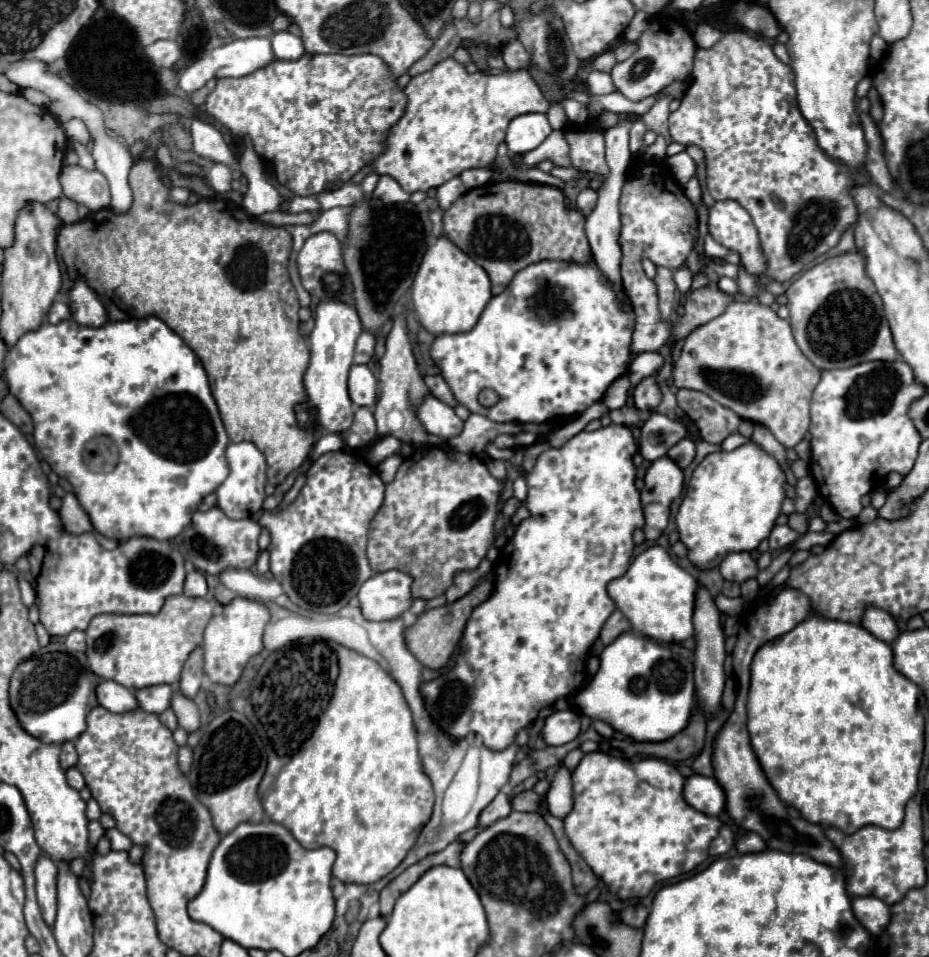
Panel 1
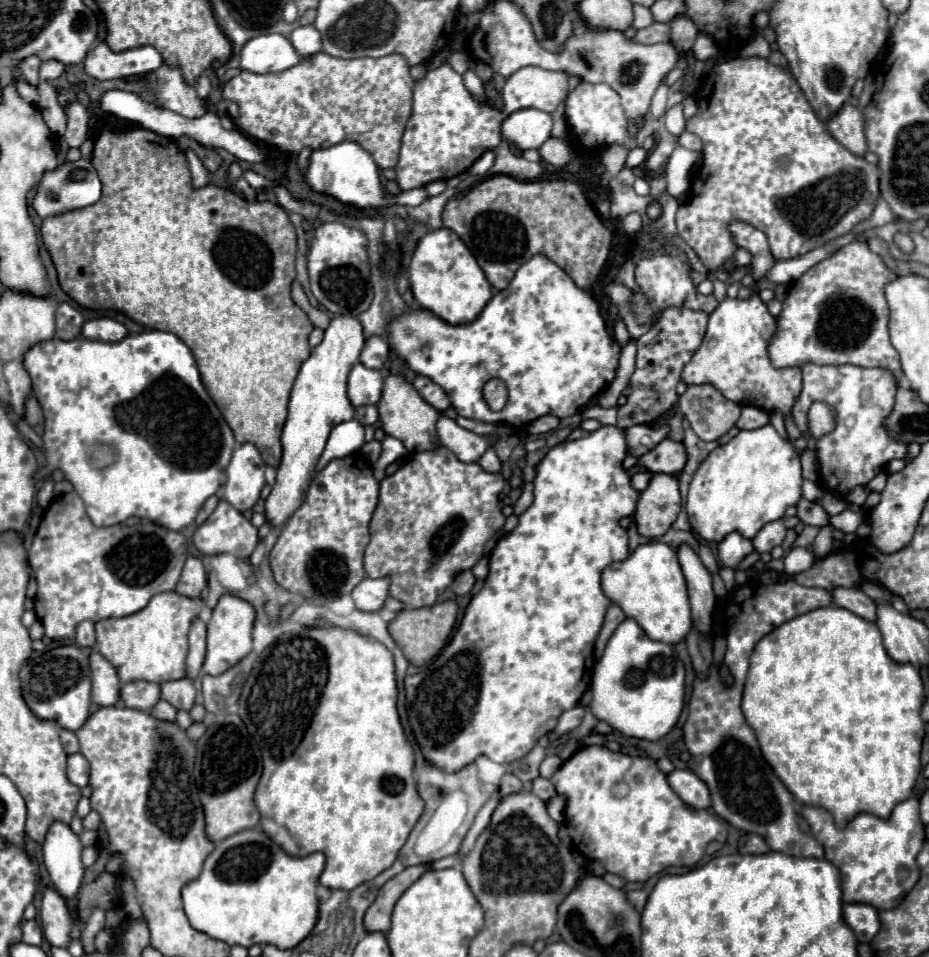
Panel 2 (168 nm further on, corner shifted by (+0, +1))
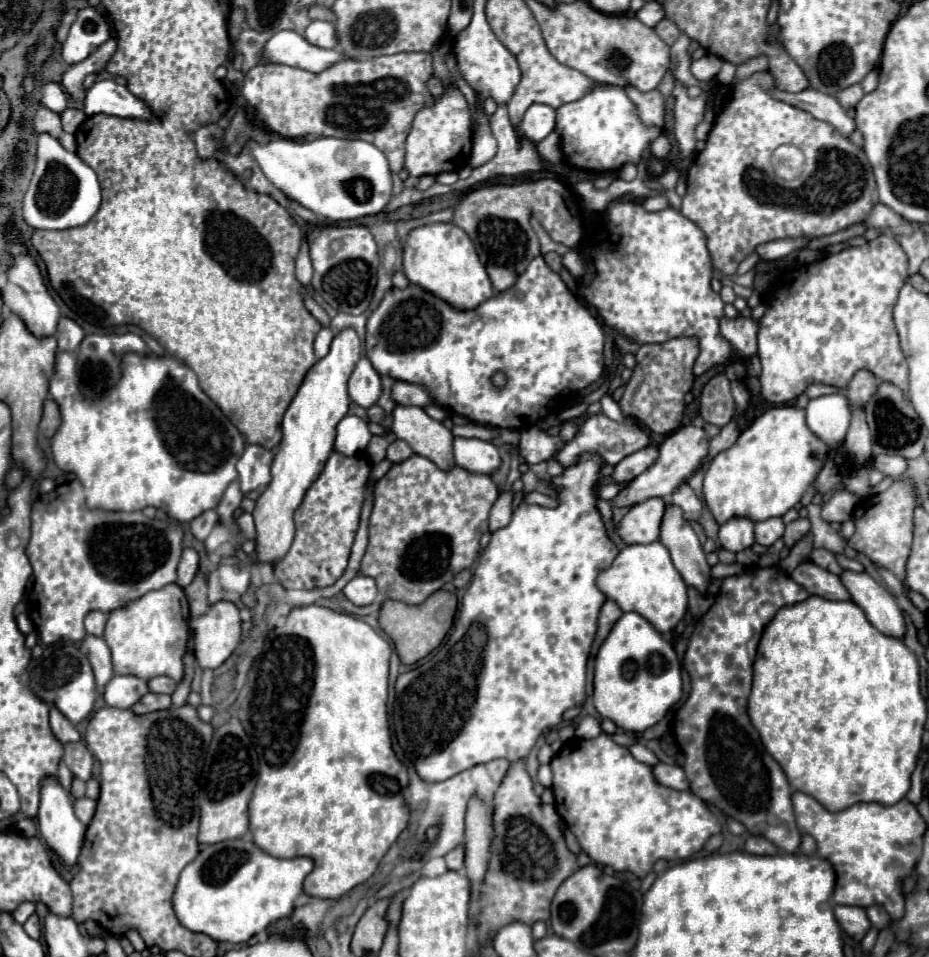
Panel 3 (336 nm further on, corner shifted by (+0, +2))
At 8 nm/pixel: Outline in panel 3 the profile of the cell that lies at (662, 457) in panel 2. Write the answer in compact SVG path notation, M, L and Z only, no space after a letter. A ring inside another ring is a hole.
M648 445L648 447L644 447L644 451L636 451L636 455L628 455L626 459L622 459L616 465L612 477L618 483L620 481L632 481L640 473L644 473L648 467L652 467L656 459L658 459L658 447Z

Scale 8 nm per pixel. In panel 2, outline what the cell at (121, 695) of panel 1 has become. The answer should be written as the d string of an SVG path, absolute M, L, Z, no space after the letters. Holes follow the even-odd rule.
M100 652L90 654L92 668L92 700L98 706L114 706L120 700L120 680L112 664L100 656Z

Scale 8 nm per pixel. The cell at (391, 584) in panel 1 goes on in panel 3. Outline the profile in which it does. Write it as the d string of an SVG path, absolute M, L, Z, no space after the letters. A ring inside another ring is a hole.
M356 575L344 587L344 595L354 605L370 605L376 599L376 581L366 575Z

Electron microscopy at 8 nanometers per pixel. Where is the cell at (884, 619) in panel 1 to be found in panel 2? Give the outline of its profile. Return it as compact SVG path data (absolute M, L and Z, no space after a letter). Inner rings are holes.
M838 586L838 588L832 588L830 590L832 594L832 602L836 606L842 606L866 620L874 620L876 618L876 604L872 598L868 598L862 590L858 588L844 588L844 586Z

